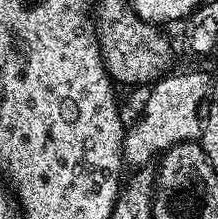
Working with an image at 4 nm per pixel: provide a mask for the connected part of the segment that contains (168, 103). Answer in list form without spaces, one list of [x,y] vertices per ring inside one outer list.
[[[163,76],[149,86],[150,94],[142,105],[142,114],[134,126],[127,128],[122,143],[122,156],[127,162],[142,165],[153,153],[169,150],[183,141],[197,142],[202,133],[201,112],[198,109],[198,81],[194,77]]]

